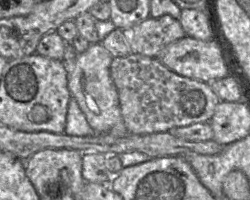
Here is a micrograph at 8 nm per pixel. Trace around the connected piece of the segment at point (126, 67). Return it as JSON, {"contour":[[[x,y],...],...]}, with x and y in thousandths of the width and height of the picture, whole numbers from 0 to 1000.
{"contour":[[[560,270],[452,290],[440,370],[468,440],[488,595],[516,670],[656,665],[700,635],[836,610],[884,505],[836,415],[720,380],[628,290]]]}

